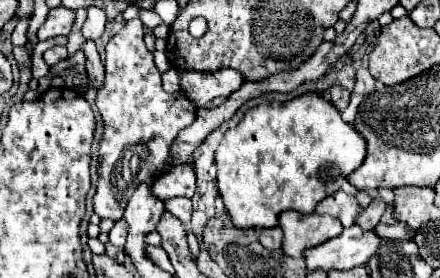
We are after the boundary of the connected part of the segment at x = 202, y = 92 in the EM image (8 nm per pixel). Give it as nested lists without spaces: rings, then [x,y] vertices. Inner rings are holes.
[[[176,69],[180,75],[182,93],[200,109],[216,97],[228,97],[244,83],[242,75],[234,75],[234,69],[220,69],[218,73],[194,73]]]

